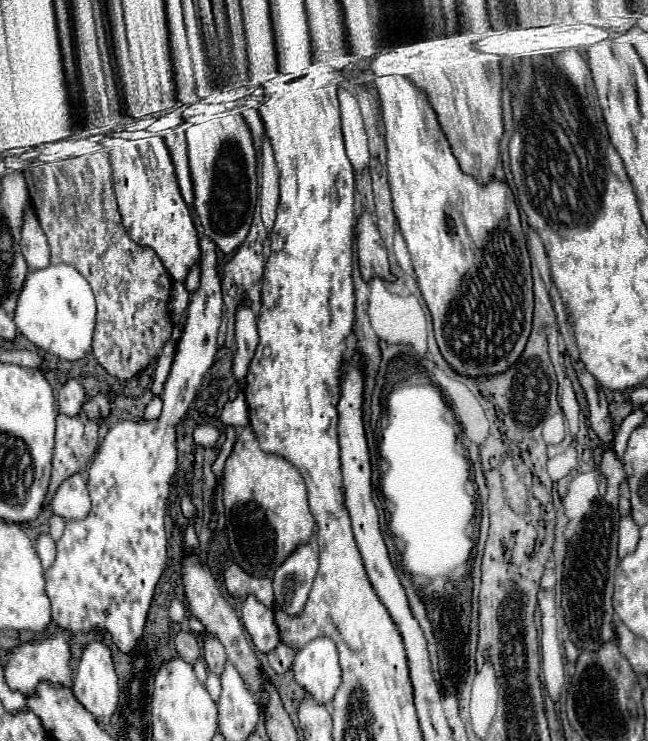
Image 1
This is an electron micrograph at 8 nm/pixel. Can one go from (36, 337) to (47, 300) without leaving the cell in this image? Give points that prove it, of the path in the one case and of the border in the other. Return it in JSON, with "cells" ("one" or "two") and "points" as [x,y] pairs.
{"cells":"one","points":[[42,336]]}

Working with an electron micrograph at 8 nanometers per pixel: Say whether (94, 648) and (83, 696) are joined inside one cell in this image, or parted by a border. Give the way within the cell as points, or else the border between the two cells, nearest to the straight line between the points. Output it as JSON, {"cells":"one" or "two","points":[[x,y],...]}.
{"cells":"one","points":[[95,689]]}

